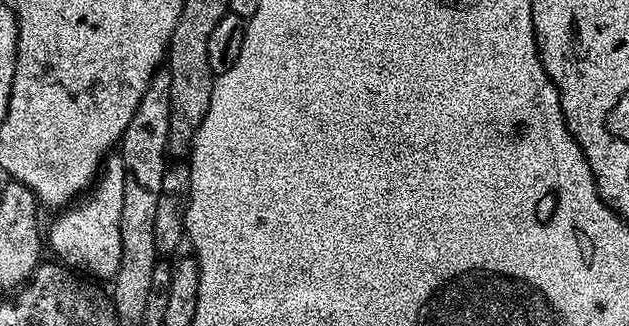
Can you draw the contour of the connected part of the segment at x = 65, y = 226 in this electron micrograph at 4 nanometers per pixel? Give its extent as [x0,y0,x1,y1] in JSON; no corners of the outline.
[45,154,125,281]

